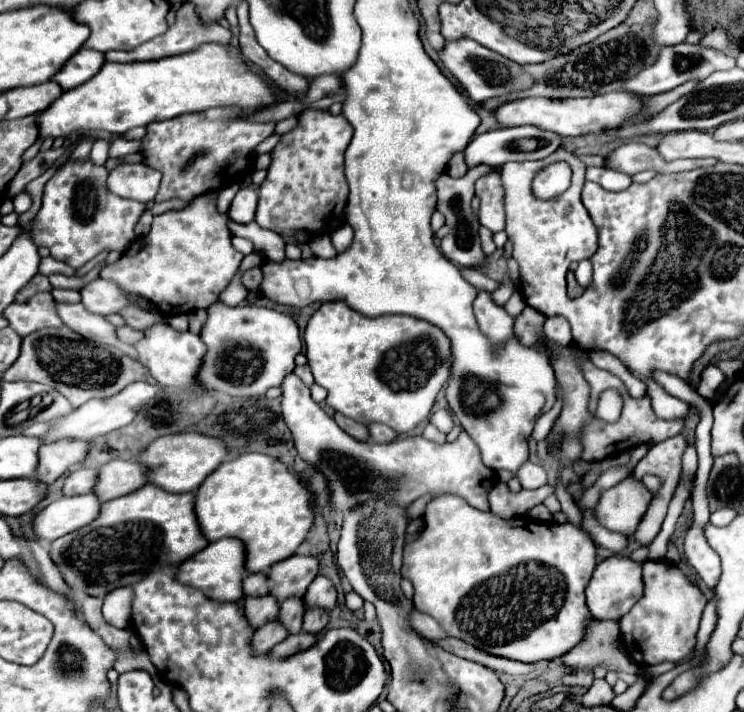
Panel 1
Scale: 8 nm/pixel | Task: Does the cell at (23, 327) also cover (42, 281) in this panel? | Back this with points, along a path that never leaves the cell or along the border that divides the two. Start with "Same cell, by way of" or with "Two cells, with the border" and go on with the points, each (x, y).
Two cells, with the border (15, 302), (26, 302), (26, 300), (28, 300), (28, 298), (32, 298), (34, 294), (39, 294), (40, 292), (45, 291), (51, 291)

